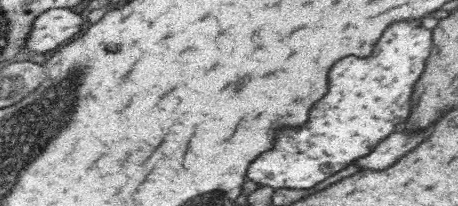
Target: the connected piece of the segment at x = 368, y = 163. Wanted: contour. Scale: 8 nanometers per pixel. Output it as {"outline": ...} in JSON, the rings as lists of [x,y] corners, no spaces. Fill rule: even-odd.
{"outline":[[[426,131],[424,133],[392,133],[390,137],[386,137],[382,143],[378,143],[378,147],[358,159],[358,167],[360,169],[372,169],[372,171],[382,171],[390,165],[394,165],[400,157],[404,157],[410,149],[414,149],[422,139],[426,139]]]}

